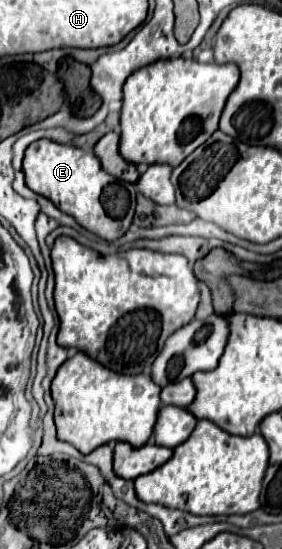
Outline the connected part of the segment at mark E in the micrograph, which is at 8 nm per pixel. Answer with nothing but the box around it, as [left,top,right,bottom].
[23,139,135,241]

